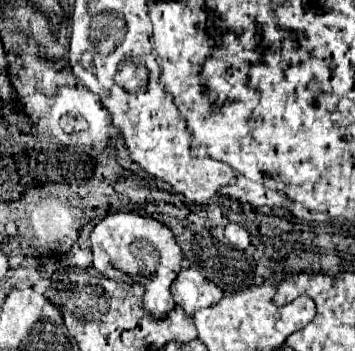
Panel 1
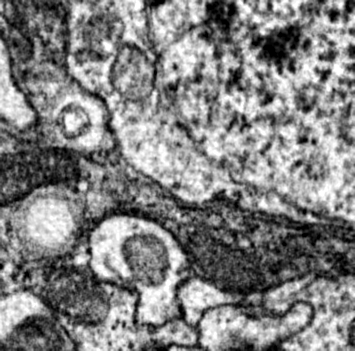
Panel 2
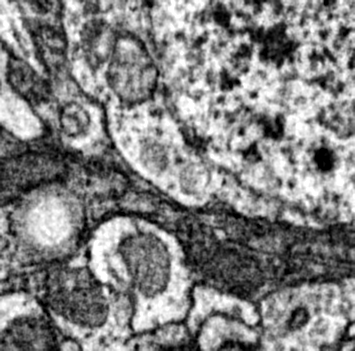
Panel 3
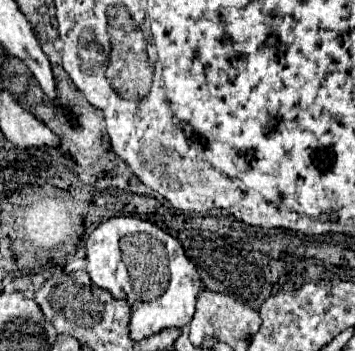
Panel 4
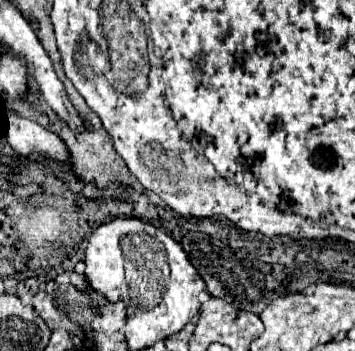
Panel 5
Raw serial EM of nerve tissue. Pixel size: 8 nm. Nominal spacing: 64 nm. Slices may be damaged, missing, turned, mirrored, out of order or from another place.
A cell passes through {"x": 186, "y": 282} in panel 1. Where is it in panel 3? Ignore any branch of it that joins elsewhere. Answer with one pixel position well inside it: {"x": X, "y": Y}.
{"x": 207, "y": 300}

